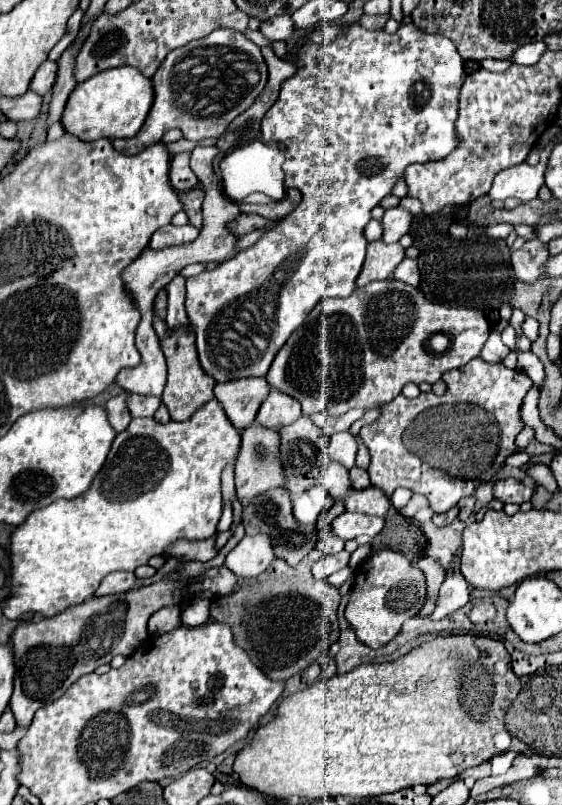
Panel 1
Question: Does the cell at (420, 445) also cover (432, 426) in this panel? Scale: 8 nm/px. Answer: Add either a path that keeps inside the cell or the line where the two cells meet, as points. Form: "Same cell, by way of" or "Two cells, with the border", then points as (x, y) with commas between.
Same cell, by way of (425, 436)

